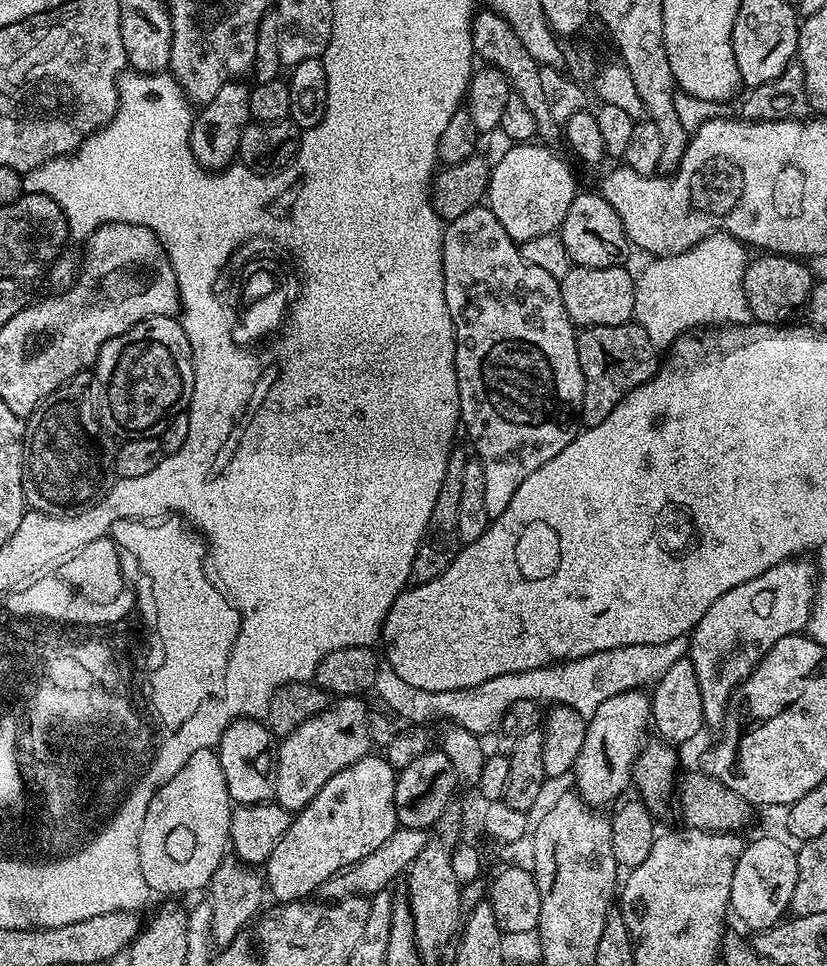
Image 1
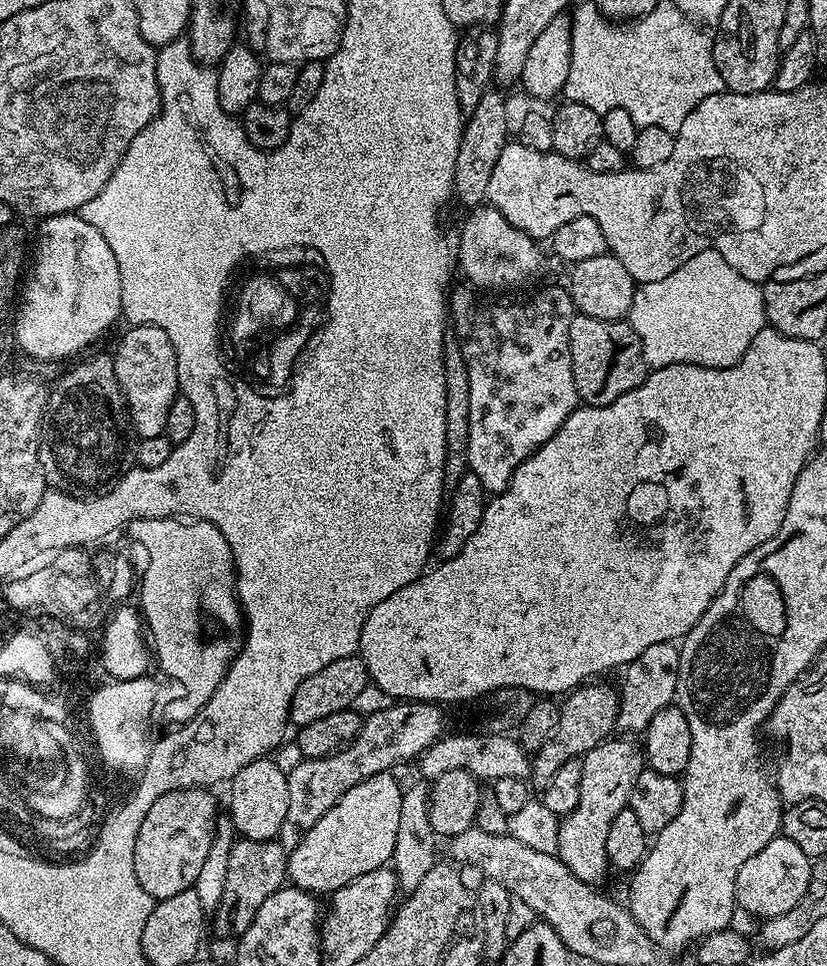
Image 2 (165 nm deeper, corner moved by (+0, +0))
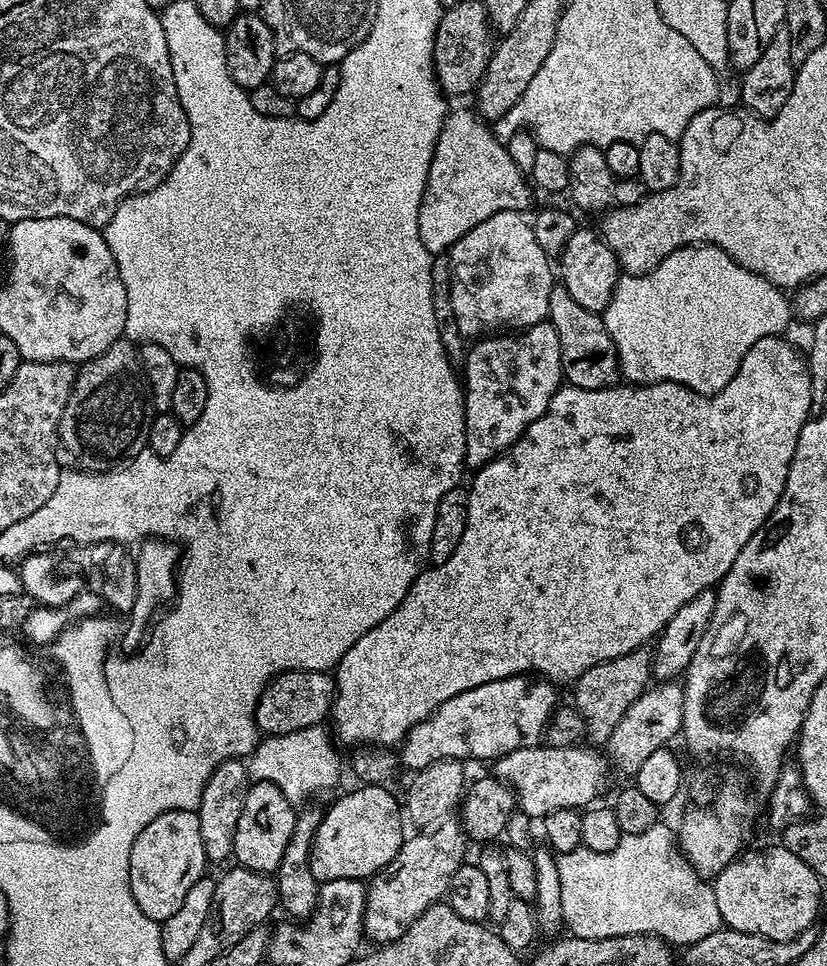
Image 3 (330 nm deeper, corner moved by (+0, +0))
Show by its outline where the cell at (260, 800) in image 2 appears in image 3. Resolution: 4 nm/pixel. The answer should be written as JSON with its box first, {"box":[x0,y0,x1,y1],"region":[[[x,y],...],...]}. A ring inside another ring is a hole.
{"box":[232,781,297,873],"region":[[[268,781],[253,783],[246,794],[246,806],[242,806],[242,818],[238,818],[238,830],[234,834],[232,856],[235,863],[255,872],[275,873],[282,862],[282,854],[286,854],[290,834],[294,834],[297,815],[294,804],[278,786]]]}

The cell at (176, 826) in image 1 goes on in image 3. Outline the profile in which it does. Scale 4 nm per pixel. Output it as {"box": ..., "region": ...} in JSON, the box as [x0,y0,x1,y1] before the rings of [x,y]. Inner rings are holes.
{"box":[130,808,208,922],"region":[[[174,808],[155,816],[142,834],[134,838],[134,846],[130,850],[130,890],[134,894],[134,902],[138,902],[138,910],[157,922],[170,918],[170,914],[175,914],[178,906],[182,906],[182,898],[186,898],[190,886],[205,875],[204,864],[208,863],[208,855],[202,846],[200,818],[196,812]]]}

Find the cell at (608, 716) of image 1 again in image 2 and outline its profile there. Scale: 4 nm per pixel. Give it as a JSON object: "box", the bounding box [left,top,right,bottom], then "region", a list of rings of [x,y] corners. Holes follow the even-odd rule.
{"box":[615,642,680,734],"region":[[[658,642],[658,646],[650,646],[638,654],[623,669],[624,681],[618,684],[620,705],[615,727],[624,734],[640,734],[648,727],[650,718],[658,714],[658,710],[669,707],[675,701],[678,686],[678,662],[680,649],[672,642]]]}

